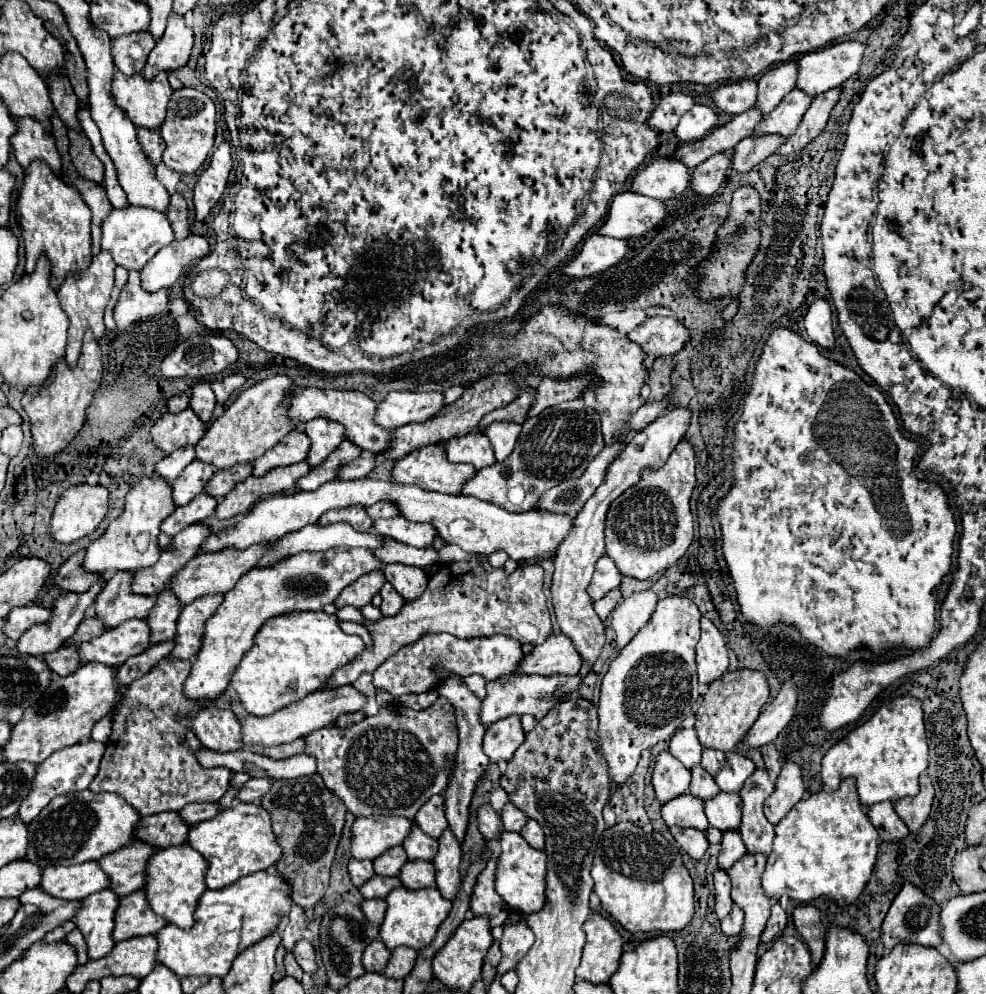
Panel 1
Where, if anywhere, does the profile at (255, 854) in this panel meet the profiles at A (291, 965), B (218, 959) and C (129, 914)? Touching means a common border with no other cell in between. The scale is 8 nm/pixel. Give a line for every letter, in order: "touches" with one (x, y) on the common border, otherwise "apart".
A: apart
B: touches (235, 880)
C: apart

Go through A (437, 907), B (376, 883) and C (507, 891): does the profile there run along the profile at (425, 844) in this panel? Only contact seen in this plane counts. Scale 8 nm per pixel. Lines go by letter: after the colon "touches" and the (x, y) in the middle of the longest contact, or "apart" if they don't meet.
A: apart
B: apart
C: apart

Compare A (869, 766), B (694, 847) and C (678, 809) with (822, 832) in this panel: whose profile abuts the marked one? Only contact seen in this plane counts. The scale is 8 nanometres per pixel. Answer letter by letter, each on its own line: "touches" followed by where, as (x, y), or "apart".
A: touches (855, 785)
B: apart
C: apart

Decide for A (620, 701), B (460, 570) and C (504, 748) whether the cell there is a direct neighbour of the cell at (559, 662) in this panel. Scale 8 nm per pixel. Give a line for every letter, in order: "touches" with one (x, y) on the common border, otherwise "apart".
A: apart
B: touches (544, 641)
C: apart

